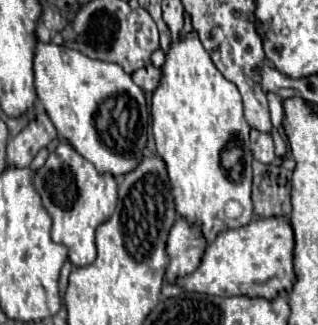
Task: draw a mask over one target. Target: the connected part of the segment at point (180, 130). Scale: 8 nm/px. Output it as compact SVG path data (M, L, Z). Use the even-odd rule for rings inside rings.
M197 31L173 39L165 53L161 81L151 99L151 129L157 155L167 163L169 177L173 181L177 215L185 217L189 223L199 223L209 243L221 231L241 227L251 221L251 127L243 117L239 89L213 65ZM227 201L241 203L241 217L229 219L225 215L223 207Z

